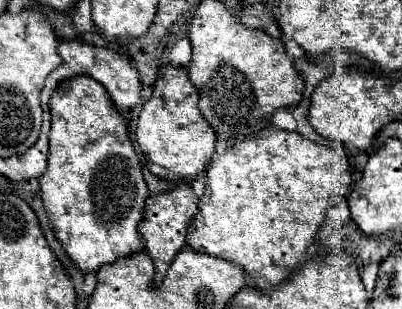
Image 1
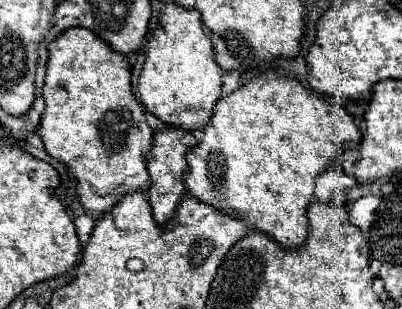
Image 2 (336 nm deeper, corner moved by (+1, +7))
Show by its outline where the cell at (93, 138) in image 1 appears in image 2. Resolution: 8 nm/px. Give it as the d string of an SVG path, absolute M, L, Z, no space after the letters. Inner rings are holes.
M86 27L66 29L48 45L48 67L44 83L46 109L40 119L42 143L52 157L72 169L78 179L78 199L94 219L100 219L104 211L110 211L122 199L122 195L138 189L148 191L150 187L146 153L150 151L154 131L146 123L146 109L132 93L130 77L132 69L128 57L116 53L106 41Z

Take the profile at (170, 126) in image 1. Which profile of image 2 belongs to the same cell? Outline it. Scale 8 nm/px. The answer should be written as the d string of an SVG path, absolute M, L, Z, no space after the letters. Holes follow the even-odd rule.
M174 1L166 3L160 23L146 45L146 61L138 79L142 105L166 125L196 131L208 125L214 103L222 95L220 87L222 69L214 59L212 33L204 27L200 13Z

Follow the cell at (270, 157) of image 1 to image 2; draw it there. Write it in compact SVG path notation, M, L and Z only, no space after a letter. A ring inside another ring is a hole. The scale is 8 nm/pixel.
M266 69L240 89L218 99L202 141L186 155L188 175L184 177L184 185L200 201L220 211L236 213L280 245L300 247L308 237L306 209L314 197L314 179L326 171L342 149L354 149L360 137L358 125L346 109L304 89L298 79L278 75L276 69Z

